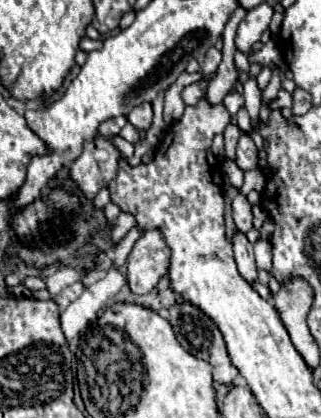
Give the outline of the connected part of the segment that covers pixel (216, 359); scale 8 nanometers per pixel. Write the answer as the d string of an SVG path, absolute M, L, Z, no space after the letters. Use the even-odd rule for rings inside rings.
M183 301L179 305L173 305L169 309L169 323L171 323L171 327L173 327L175 335L177 335L177 341L183 345L183 349L187 349L191 355L195 355L195 357L211 363L213 369L215 369L213 379L217 383L223 383L223 385L231 387L233 379L239 375L239 371L237 371L237 367L233 367L229 355L227 355L225 341L223 341L221 331L217 329L217 325L201 309L197 309L195 305L191 305L187 301Z

